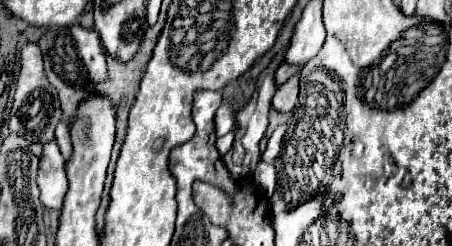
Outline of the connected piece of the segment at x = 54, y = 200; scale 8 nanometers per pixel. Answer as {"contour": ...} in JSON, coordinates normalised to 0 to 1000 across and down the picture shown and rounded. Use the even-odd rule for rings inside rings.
{"contour":[[[119,569],[97,585],[93,602],[97,610],[93,610],[84,724],[80,724],[88,764],[88,821],[106,854],[133,854],[150,772],[150,732],[142,707],[142,642]]]}

